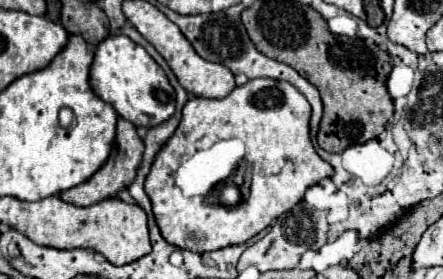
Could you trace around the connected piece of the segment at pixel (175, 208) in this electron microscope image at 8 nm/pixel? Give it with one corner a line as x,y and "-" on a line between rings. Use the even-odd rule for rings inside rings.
272,78
248,80
222,100
190,98
182,110
178,130
158,152
146,178
146,194
152,200
152,210
164,240
198,254
244,244
268,228
280,214
292,210
310,186
330,178
334,168
316,154
310,140
310,112
308,100
290,82
-
234,138
244,144
242,165
252,166
250,198
244,204
204,204
208,192
186,196
176,188
174,172
188,156

